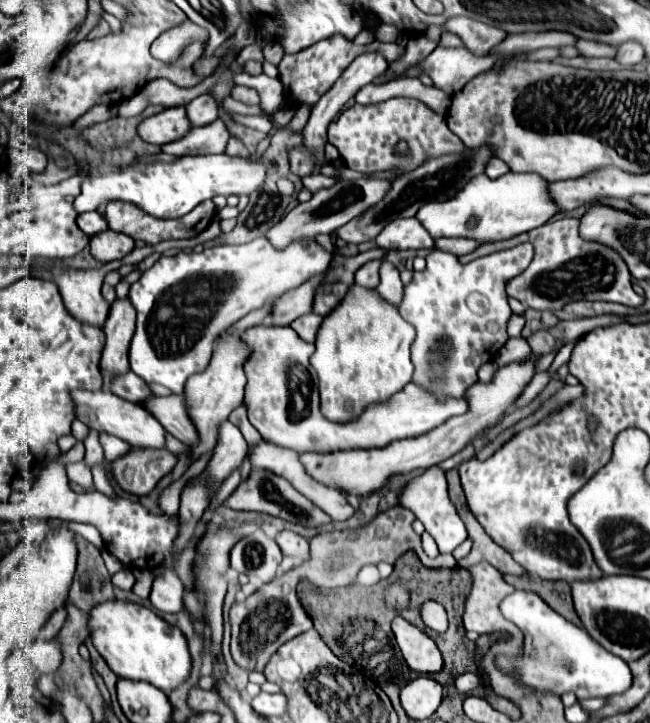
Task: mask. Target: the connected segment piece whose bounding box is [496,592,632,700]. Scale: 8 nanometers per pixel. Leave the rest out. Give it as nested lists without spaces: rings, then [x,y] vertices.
[[[512,592],[500,602],[504,618],[514,622],[524,632],[524,654],[518,658],[498,656],[496,662],[502,672],[514,672],[526,686],[534,690],[552,690],[558,696],[574,692],[578,700],[624,694],[632,686],[632,672],[628,664],[604,650],[584,628],[574,626],[566,618],[560,618],[532,592]]]

